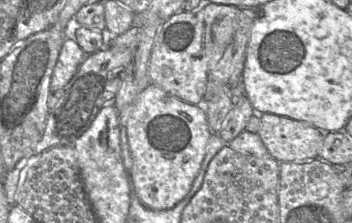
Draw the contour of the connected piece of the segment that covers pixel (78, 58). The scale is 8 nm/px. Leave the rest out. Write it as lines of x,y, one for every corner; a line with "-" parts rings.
65,37
51,77
50,92
64,89
88,55
75,40

